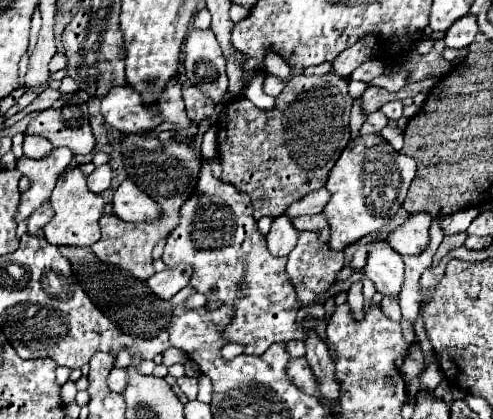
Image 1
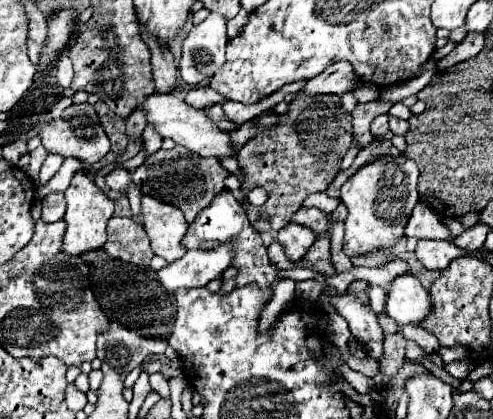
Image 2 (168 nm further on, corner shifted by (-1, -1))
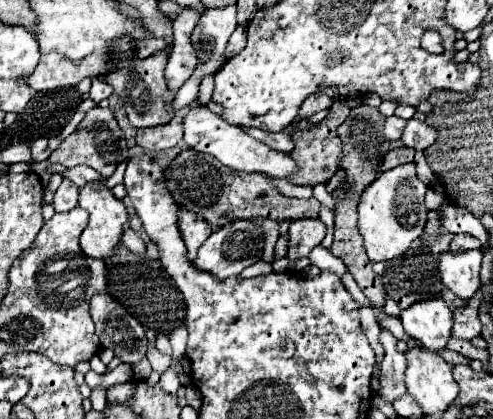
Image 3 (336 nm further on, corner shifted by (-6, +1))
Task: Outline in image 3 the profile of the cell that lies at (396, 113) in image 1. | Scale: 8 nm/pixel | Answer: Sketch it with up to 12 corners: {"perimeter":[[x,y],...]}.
{"perimeter":[[416,118],[406,122],[402,142],[426,150],[436,140],[436,130]]}

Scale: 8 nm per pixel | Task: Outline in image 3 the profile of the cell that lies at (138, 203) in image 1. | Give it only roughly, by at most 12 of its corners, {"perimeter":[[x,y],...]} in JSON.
{"perimeter":[[178,210],[178,230],[186,244],[186,260],[194,260],[198,246],[212,228],[198,214]]}

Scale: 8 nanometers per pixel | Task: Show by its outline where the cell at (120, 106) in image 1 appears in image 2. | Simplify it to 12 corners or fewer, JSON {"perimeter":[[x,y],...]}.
{"perimeter":[[175,94],[141,108],[163,138],[197,156],[237,156],[231,134]]}

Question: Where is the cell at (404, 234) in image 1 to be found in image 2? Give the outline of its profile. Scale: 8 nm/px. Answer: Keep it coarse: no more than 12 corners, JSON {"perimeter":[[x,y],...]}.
{"perimeter":[[419,240],[415,256],[443,272],[463,250],[447,240]]}

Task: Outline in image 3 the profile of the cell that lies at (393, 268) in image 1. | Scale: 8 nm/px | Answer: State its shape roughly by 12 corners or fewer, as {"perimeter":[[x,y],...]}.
{"perimeter":[[440,296],[402,310],[406,334],[430,350],[450,338],[452,310]]}

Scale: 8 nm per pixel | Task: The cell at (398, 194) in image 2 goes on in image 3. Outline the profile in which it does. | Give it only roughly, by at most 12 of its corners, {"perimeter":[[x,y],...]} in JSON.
{"perimeter":[[414,162],[366,186],[358,230],[372,262],[404,254],[426,224]]}

